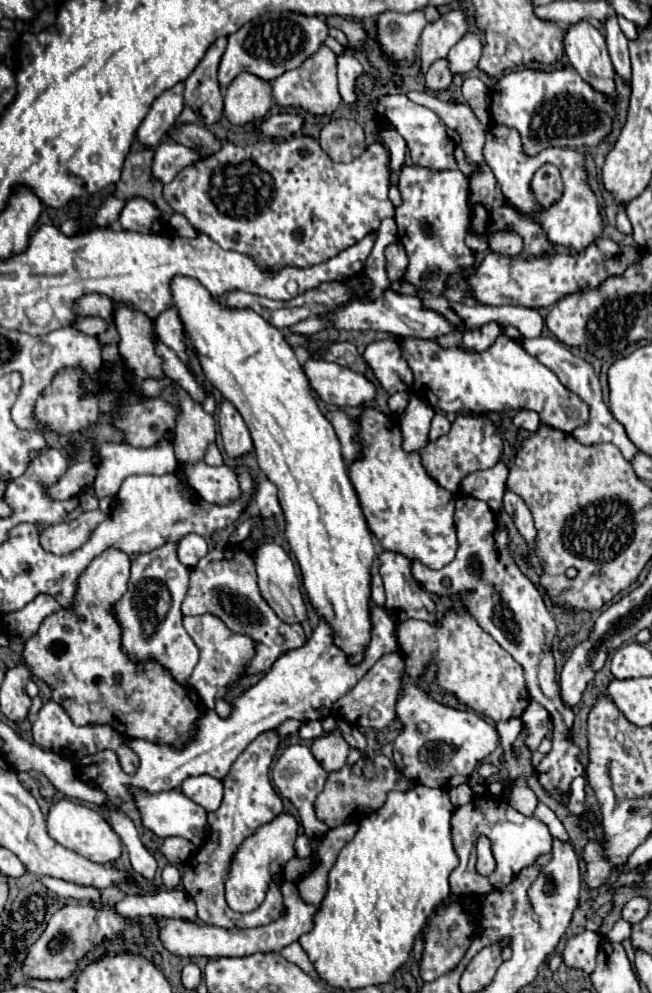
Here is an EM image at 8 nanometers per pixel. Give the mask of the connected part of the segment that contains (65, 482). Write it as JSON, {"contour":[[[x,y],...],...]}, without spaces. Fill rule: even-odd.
{"contour":[[[93,461],[75,463],[65,471],[65,477],[61,477],[61,481],[57,481],[53,489],[49,489],[49,497],[57,501],[65,501],[69,497],[75,497],[77,493],[85,493],[93,485],[95,475],[97,475],[97,467]]]}

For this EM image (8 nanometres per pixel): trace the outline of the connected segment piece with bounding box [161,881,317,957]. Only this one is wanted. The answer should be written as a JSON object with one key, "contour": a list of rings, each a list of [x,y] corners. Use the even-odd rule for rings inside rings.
{"contour":[[[291,881],[281,883],[283,893],[283,913],[277,921],[271,921],[263,927],[253,929],[221,929],[221,927],[209,927],[205,923],[191,923],[191,921],[179,921],[179,919],[165,919],[161,921],[161,941],[163,945],[179,955],[179,957],[243,957],[251,953],[275,953],[293,941],[299,939],[299,935],[307,933],[313,927],[313,915],[315,907],[305,903],[297,891],[297,885]]]}

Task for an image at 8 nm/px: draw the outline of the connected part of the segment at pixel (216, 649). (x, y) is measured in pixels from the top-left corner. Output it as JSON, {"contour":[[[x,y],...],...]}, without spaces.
{"contour":[[[199,615],[199,617],[183,617],[183,627],[187,629],[189,637],[193,639],[193,643],[199,649],[199,663],[191,673],[189,679],[189,687],[193,691],[197,691],[197,695],[201,697],[201,701],[213,709],[215,699],[221,699],[225,695],[225,691],[229,689],[231,683],[235,683],[241,675],[243,669],[247,665],[247,661],[253,657],[253,641],[245,635],[237,635],[233,631],[229,631],[223,621],[219,621],[213,615]]]}

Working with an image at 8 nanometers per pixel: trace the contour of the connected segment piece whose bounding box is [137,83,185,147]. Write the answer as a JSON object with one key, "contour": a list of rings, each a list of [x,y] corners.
{"contour":[[[177,83],[153,101],[141,127],[137,129],[137,139],[147,147],[159,145],[165,133],[175,125],[183,105],[183,83]]]}

